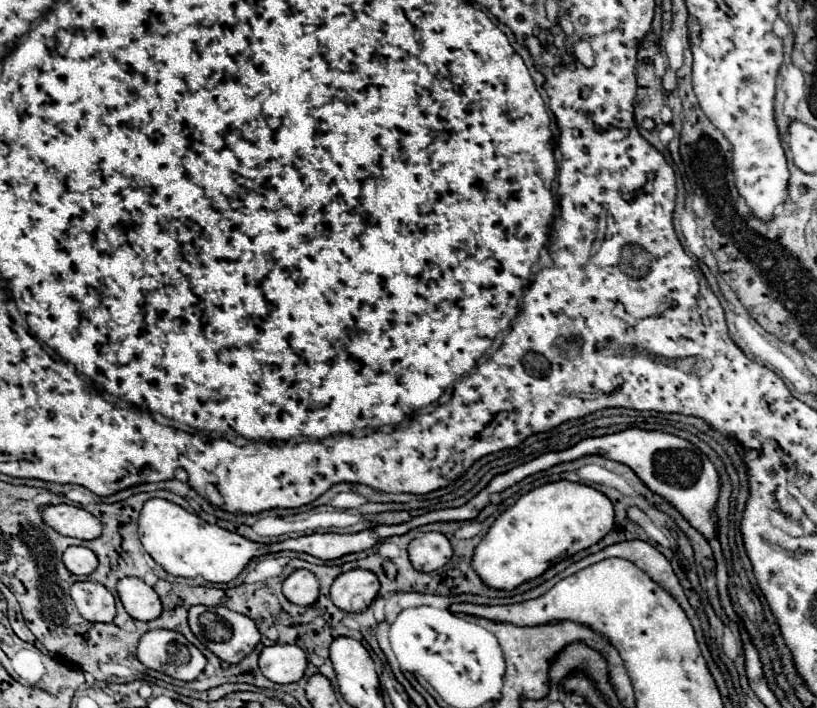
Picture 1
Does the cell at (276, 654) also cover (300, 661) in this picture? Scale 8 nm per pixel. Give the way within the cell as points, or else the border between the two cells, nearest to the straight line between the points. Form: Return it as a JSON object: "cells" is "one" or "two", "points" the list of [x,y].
{"cells":"one","points":[[286,663]]}

